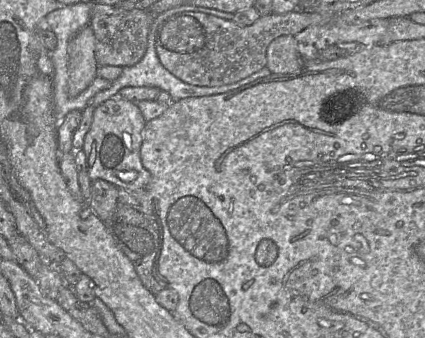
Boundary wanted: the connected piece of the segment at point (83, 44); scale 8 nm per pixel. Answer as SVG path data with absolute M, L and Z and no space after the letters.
M90 25L77 33L69 43L68 95L77 97L98 76L95 57L95 35Z

